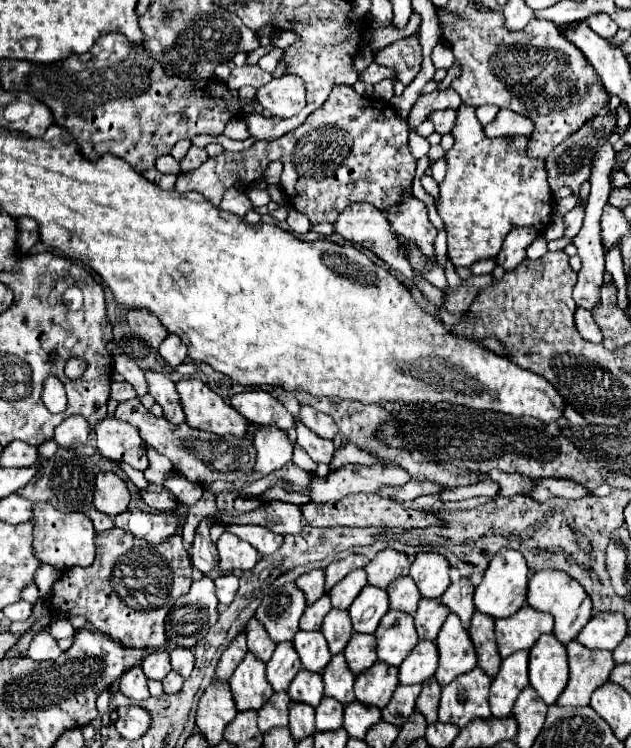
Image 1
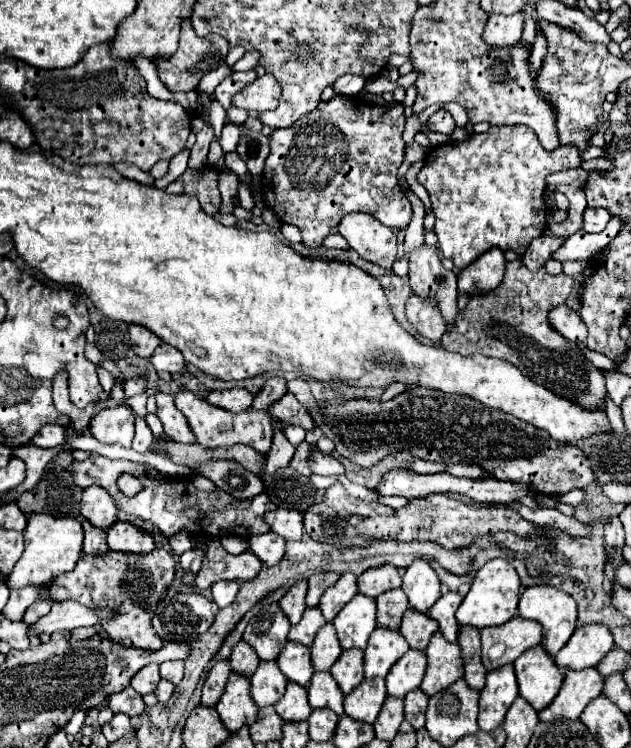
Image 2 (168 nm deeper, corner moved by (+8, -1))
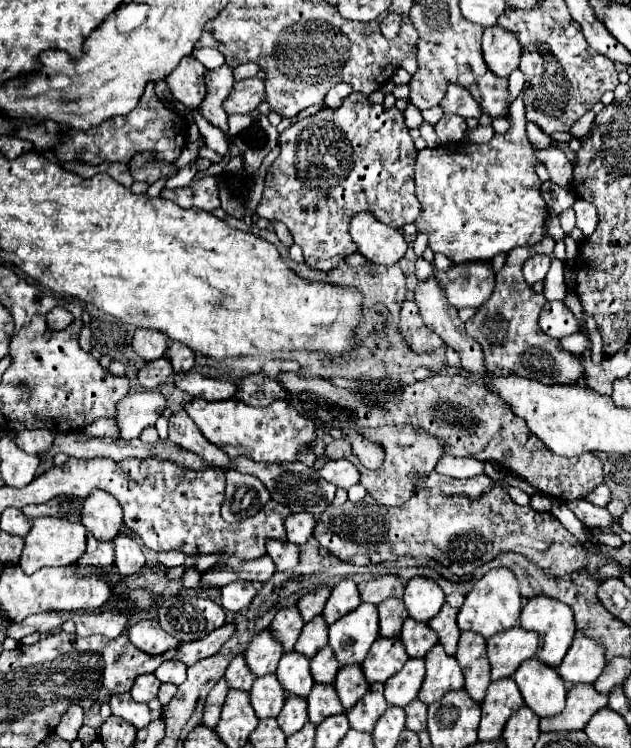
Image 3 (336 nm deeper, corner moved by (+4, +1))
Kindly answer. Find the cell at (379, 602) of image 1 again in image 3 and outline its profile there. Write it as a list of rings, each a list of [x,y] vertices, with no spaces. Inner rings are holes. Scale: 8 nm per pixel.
[[[365,602],[333,622],[329,626],[329,644],[339,664],[361,664],[367,656],[367,650],[379,636],[377,628],[377,606]]]

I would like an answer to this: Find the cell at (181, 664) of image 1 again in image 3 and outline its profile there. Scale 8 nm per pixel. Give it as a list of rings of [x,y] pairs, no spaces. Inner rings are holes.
[[[163,662],[157,670],[155,670],[155,676],[161,680],[161,682],[171,682],[171,684],[181,684],[185,682],[187,678],[187,666],[181,664],[181,662]]]

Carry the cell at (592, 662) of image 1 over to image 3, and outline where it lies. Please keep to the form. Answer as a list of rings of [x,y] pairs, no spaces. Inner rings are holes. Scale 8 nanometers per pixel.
[[[571,684],[567,690],[567,704],[563,712],[541,718],[541,730],[577,730],[585,728],[589,718],[603,706],[607,706],[609,696],[595,690],[593,684]]]

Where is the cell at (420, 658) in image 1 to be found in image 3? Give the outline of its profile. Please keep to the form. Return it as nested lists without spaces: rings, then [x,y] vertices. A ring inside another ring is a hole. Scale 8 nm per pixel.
[[[409,658],[405,666],[385,682],[385,700],[395,706],[407,706],[417,698],[425,678],[425,660]]]

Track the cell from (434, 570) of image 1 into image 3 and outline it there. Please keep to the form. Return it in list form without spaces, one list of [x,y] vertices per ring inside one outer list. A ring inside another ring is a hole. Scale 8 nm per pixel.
[[[413,576],[405,586],[403,600],[413,620],[429,622],[445,604],[445,594],[433,578]]]

